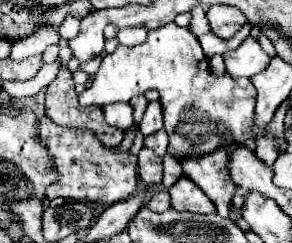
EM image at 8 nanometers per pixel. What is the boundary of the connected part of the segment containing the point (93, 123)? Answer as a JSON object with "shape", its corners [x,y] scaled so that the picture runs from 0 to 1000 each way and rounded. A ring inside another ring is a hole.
{"shape":[[[212,280],[192,329],[158,362],[158,477],[192,510],[315,535],[336,560],[336,576],[370,609],[404,601],[425,568],[425,543],[356,502],[342,436],[281,444],[267,428],[260,346],[233,280]]]}

